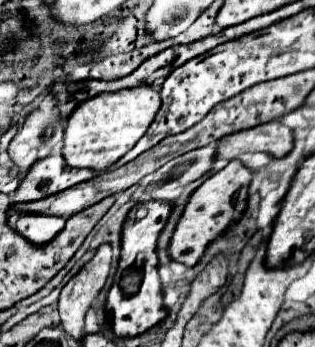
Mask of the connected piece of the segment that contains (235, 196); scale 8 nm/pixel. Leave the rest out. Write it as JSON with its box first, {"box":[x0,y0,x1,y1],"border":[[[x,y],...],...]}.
{"box":[169,159,253,267],"border":[[[233,159],[225,169],[221,169],[213,177],[205,179],[203,185],[191,195],[191,199],[177,223],[177,229],[175,229],[171,245],[169,245],[169,255],[175,261],[193,267],[205,253],[207,245],[213,239],[217,239],[219,235],[223,235],[235,221],[239,221],[239,215],[243,215],[243,211],[247,209],[247,189],[249,189],[251,179],[253,179],[251,171],[247,167],[243,167],[243,163],[239,159]]]}

